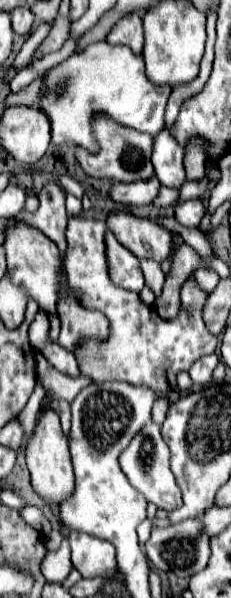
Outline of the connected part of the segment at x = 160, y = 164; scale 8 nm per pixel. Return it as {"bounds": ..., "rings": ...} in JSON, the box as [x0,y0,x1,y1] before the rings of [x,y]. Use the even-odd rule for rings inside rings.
{"bounds":[152,129,186,189],"rings":[[[164,129],[156,139],[154,139],[154,153],[152,153],[152,163],[156,169],[156,179],[164,187],[180,189],[186,181],[184,173],[184,149],[174,141],[172,133]]]}

